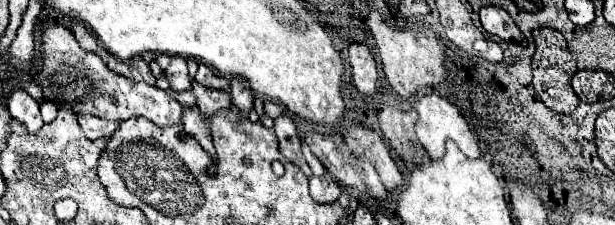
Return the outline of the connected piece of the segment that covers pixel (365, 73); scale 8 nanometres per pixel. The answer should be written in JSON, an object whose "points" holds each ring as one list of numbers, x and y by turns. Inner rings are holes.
{"points":[[365,44,349,46,349,64,351,64,351,80,353,86,361,94,371,94,377,82,377,64,373,60,371,50]]}

